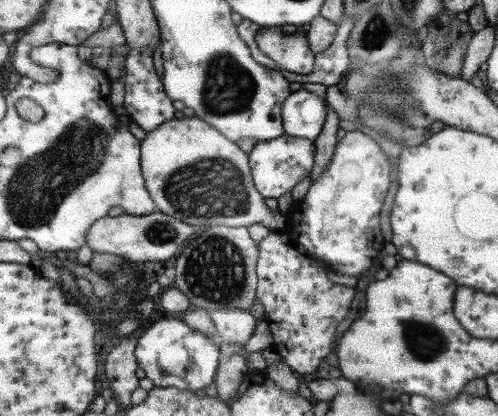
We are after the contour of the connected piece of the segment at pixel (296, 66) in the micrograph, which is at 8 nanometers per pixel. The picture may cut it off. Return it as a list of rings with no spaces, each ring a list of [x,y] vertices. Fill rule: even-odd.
[[[261,27],[257,45],[269,59],[273,59],[277,71],[305,75],[315,68],[315,53],[311,51],[306,35],[299,29]]]

